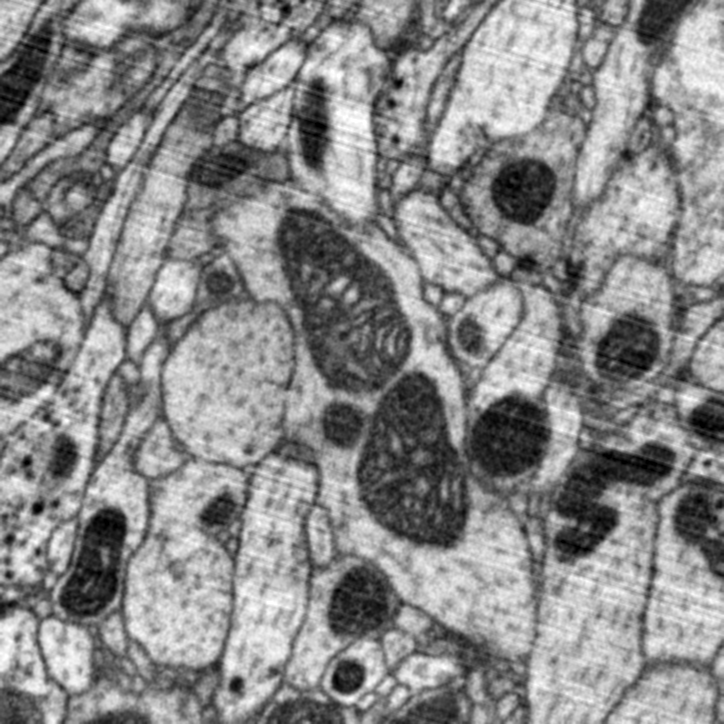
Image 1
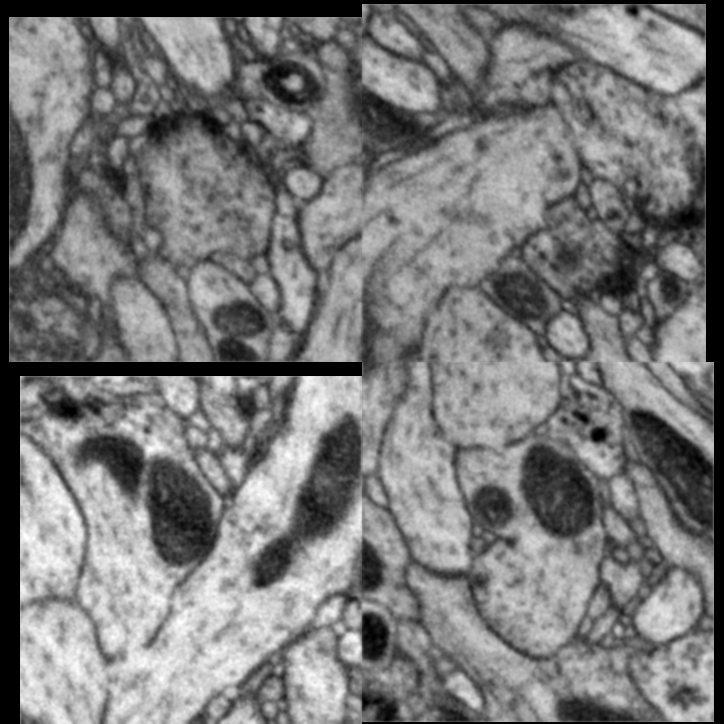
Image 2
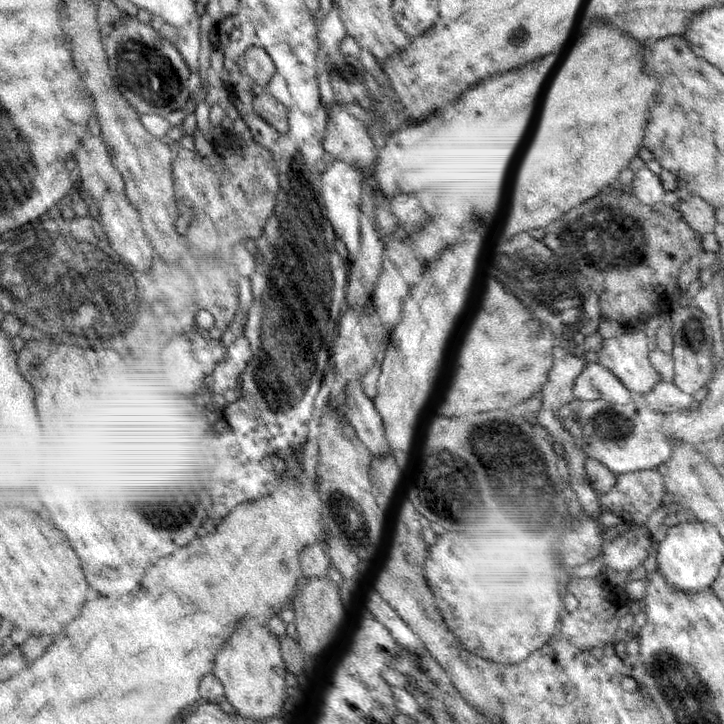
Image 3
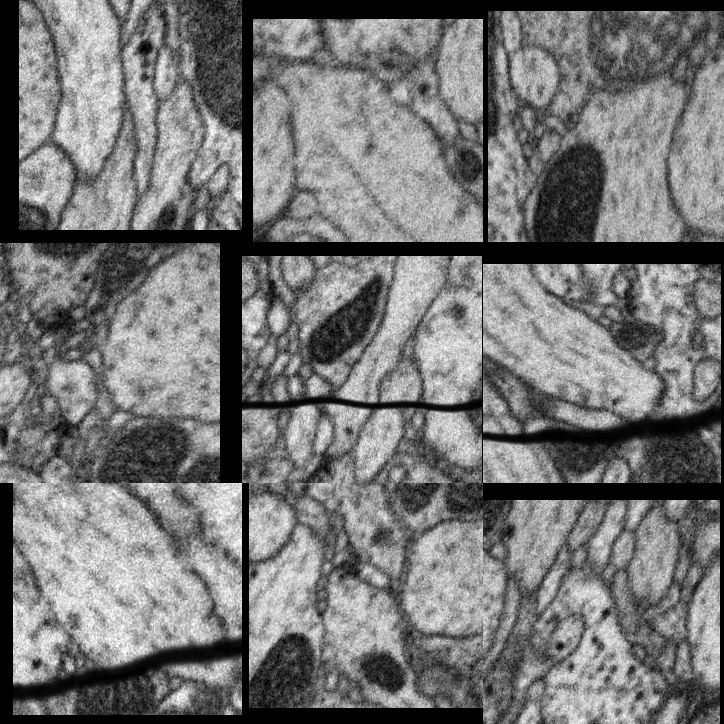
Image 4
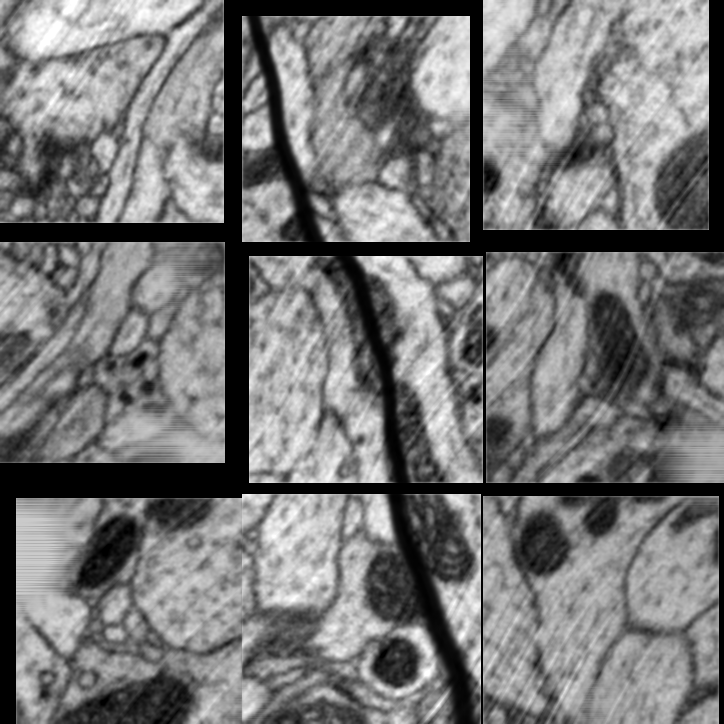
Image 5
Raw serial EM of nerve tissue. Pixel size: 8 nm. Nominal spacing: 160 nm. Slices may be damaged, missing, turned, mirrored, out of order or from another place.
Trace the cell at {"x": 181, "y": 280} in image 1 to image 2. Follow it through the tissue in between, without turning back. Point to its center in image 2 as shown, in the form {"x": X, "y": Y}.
{"x": 566, "y": 334}

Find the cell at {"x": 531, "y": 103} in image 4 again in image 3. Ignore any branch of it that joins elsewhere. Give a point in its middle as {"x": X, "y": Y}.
{"x": 185, "y": 363}

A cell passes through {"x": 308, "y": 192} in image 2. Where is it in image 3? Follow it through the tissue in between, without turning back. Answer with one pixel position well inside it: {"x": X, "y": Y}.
{"x": 341, "y": 185}

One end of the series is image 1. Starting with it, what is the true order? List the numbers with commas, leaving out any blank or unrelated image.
1, 5, 2, 3, 4

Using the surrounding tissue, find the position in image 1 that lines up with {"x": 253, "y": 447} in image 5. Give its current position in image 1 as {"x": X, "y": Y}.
{"x": 220, "y": 429}

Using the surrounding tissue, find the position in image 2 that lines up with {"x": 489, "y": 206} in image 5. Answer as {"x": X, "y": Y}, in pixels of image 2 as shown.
{"x": 207, "y": 239}

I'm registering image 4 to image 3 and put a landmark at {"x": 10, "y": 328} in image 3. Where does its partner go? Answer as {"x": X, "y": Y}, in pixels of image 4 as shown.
{"x": 697, "y": 88}

